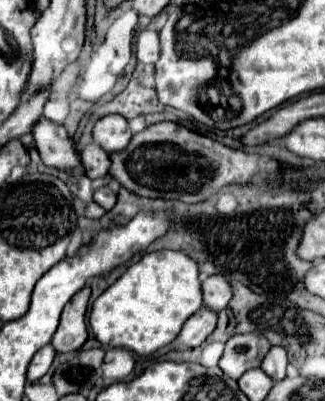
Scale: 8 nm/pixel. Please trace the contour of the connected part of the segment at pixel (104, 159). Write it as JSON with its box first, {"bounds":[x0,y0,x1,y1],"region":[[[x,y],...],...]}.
{"bounds":[82,144,110,178],"region":[[[88,144],[82,152],[82,164],[84,164],[84,172],[88,178],[100,178],[106,176],[110,170],[110,154],[106,150],[102,150],[96,144]]]}

